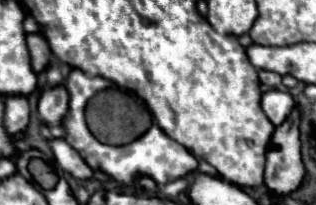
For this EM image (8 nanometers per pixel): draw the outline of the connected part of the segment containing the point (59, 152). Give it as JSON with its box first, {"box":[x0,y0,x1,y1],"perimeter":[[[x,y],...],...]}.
{"box":[47,138,93,182],"perimeter":[[[51,138],[47,140],[53,156],[55,156],[55,162],[65,170],[69,172],[75,180],[81,180],[81,182],[87,182],[93,178],[93,170],[83,162],[83,158],[79,156],[77,150],[73,150],[63,138]]]}

